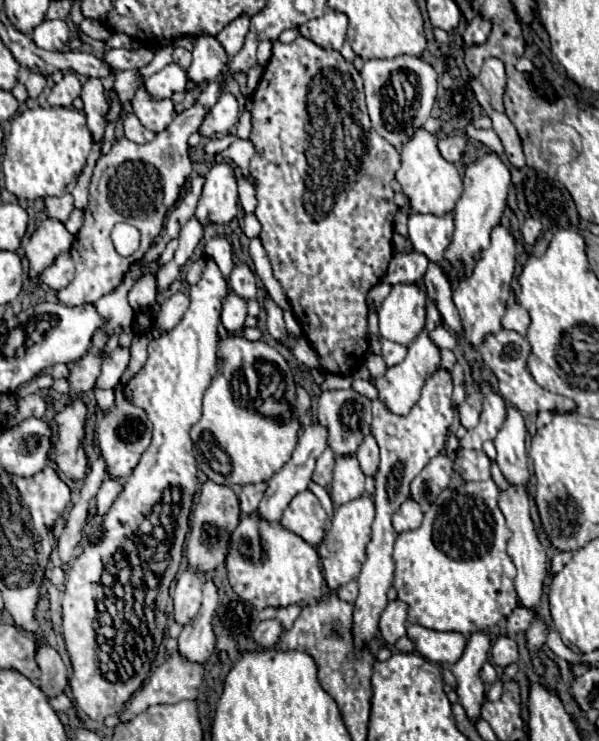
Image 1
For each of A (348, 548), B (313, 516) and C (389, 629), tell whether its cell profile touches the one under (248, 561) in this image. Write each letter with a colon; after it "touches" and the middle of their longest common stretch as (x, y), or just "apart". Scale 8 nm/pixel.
A: touches (321, 566)
B: touches (297, 534)
C: apart

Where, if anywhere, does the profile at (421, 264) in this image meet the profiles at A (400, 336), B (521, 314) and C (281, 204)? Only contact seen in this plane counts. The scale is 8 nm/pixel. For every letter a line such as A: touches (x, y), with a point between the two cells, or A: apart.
A: touches (407, 282)
B: apart
C: touches (387, 266)

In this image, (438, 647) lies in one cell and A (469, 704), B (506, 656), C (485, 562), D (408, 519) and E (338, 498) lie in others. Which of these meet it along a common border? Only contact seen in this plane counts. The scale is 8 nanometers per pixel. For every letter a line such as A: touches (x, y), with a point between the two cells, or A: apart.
A: touches (461, 653)
B: apart
C: touches (437, 630)
D: apart
E: apart

